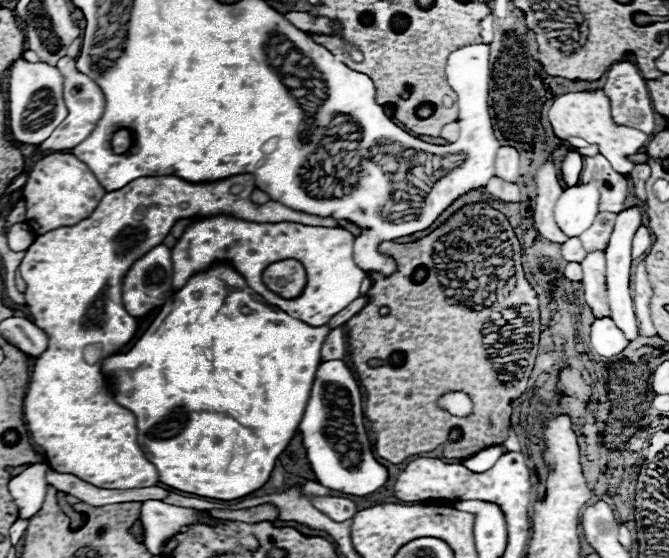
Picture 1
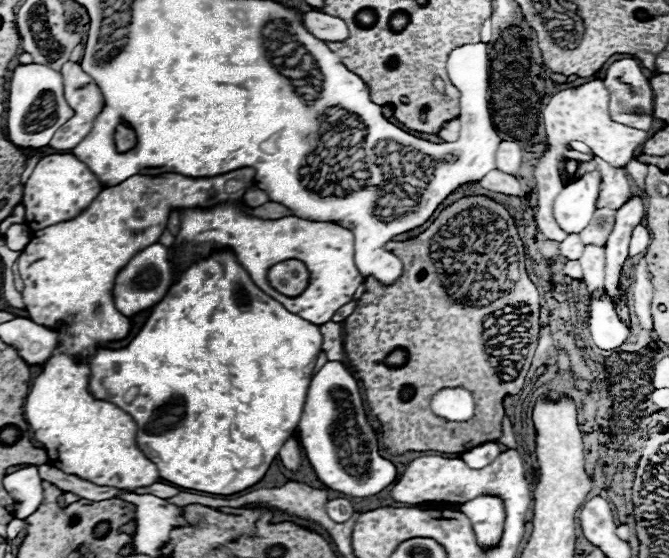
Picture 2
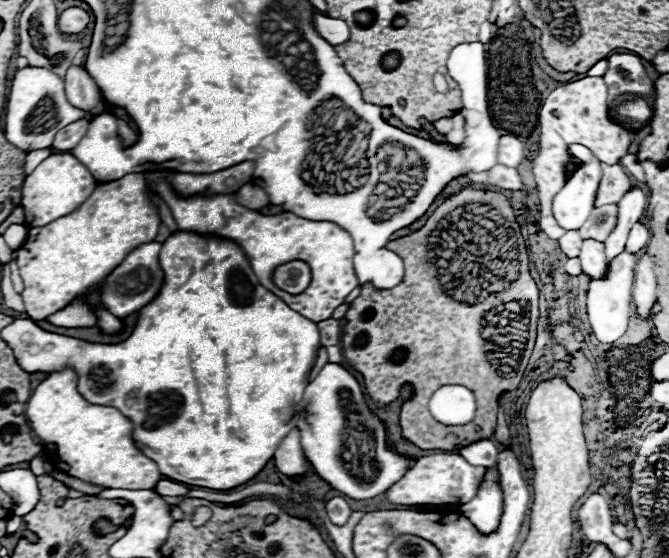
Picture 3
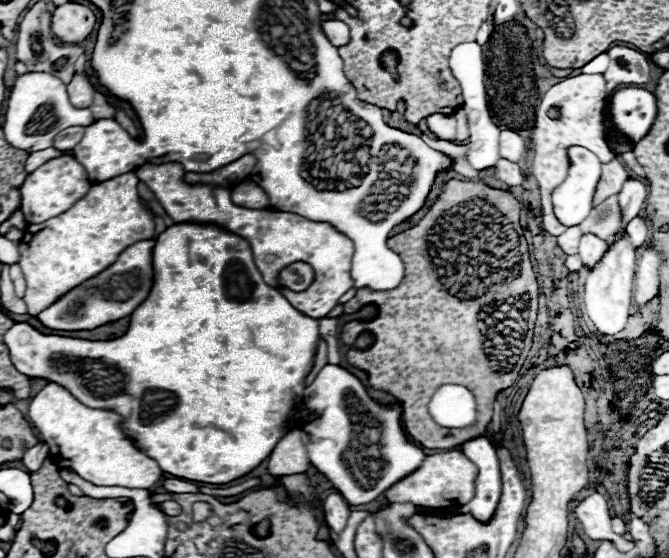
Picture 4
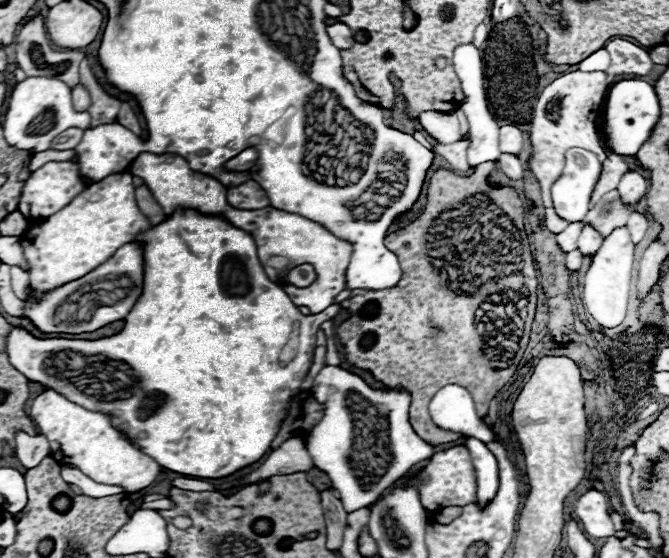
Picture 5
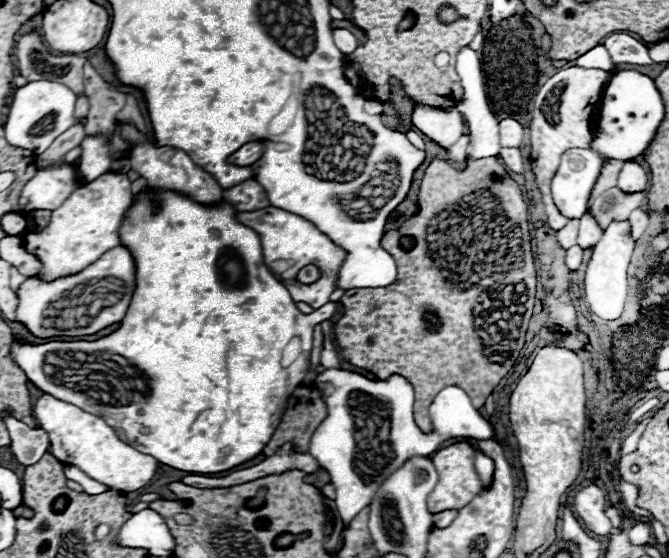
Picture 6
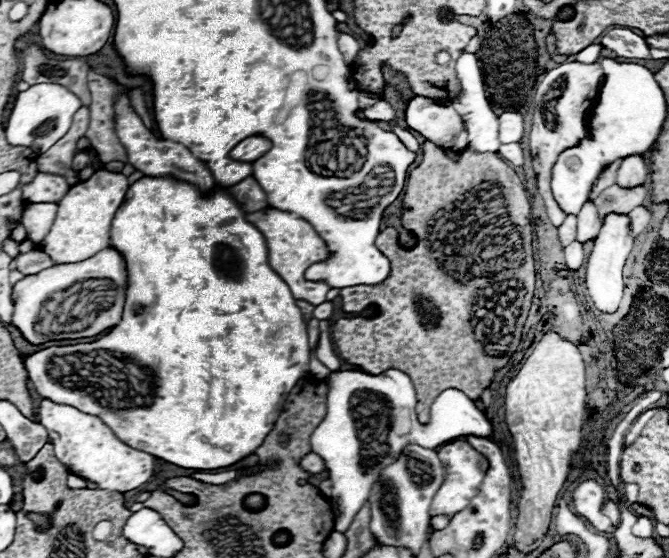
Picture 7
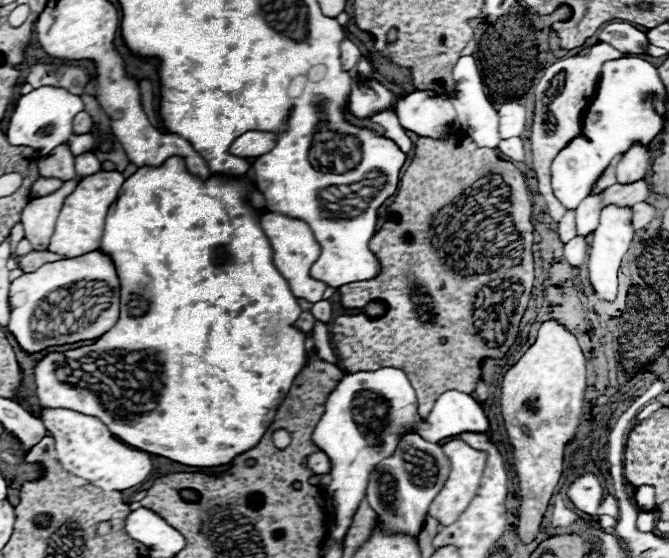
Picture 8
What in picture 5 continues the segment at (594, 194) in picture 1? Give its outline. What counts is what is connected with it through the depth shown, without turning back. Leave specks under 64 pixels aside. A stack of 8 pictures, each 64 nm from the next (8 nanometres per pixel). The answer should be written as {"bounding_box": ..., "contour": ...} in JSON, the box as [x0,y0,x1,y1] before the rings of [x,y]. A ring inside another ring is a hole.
{"bounding_box":[552,148,600,222],"contour":[[[580,148],[566,152],[564,172],[552,184],[552,202],[556,214],[568,222],[582,222],[590,210],[590,196],[600,176],[600,160]]]}

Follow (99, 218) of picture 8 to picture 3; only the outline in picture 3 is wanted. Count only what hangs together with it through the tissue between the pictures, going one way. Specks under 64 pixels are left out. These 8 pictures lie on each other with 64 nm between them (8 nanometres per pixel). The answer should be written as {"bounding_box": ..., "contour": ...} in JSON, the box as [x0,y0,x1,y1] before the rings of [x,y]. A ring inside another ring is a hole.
{"bounding_box":[16,174,160,320],"contour":[[[128,174],[120,180],[98,184],[92,196],[76,208],[76,212],[70,212],[68,216],[54,220],[52,224],[46,224],[44,228],[30,228],[26,242],[16,250],[16,262],[20,266],[20,276],[24,280],[24,292],[22,300],[26,306],[26,314],[32,320],[44,320],[48,314],[64,308],[70,300],[74,300],[78,294],[96,288],[124,258],[126,254],[146,242],[152,242],[158,234],[160,216],[156,214],[156,208],[150,204],[144,190],[148,188],[142,174]]]}

